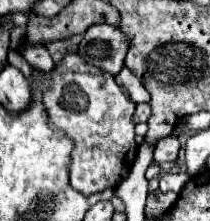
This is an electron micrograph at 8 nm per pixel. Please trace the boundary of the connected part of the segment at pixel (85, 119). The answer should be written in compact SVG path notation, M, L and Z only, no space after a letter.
M67 54L61 64L53 68L53 82L49 84L49 90L45 90L45 108L49 112L51 126L59 126L75 140L73 150L73 162L69 168L69 182L75 190L83 192L85 196L103 192L107 188L117 188L131 170L131 164L137 156L137 142L135 142L135 102L117 86L115 78L111 74L105 74L97 70L95 66L89 66L83 62L77 54Z

